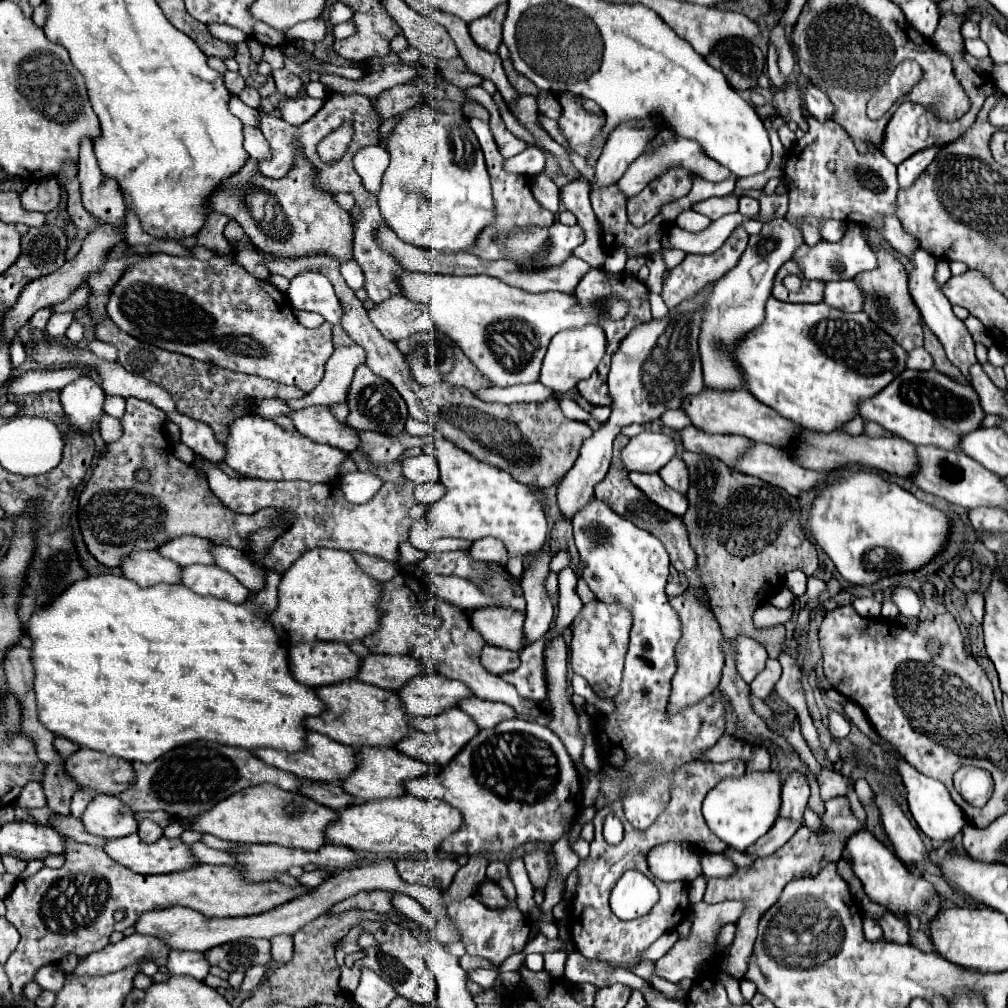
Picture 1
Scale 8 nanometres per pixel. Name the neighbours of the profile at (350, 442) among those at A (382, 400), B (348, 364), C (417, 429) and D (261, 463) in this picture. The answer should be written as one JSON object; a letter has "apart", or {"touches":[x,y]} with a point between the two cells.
{"A":{"touches":[351,426]},"B":{"touches":[311,405]},"C":"apart","D":{"touches":[320,442]}}

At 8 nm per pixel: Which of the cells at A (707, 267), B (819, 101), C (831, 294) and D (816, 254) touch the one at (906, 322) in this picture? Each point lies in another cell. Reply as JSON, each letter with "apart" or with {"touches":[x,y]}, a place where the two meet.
{"A":"apart","B":"apart","C":{"touches":[861,291]},"D":{"touches":[872,269]}}

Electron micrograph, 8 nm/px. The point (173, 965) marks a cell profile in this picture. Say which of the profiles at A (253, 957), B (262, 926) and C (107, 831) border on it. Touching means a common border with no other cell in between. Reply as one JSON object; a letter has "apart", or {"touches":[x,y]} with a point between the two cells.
{"A":{"touches":[206,959]},"B":{"touches":[188,950]},"C":"apart"}

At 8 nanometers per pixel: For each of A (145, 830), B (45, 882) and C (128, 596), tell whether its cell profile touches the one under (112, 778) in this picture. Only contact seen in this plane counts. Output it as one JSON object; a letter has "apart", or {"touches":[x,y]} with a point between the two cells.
{"A":"apart","B":"apart","C":{"touches":[107,754]}}

